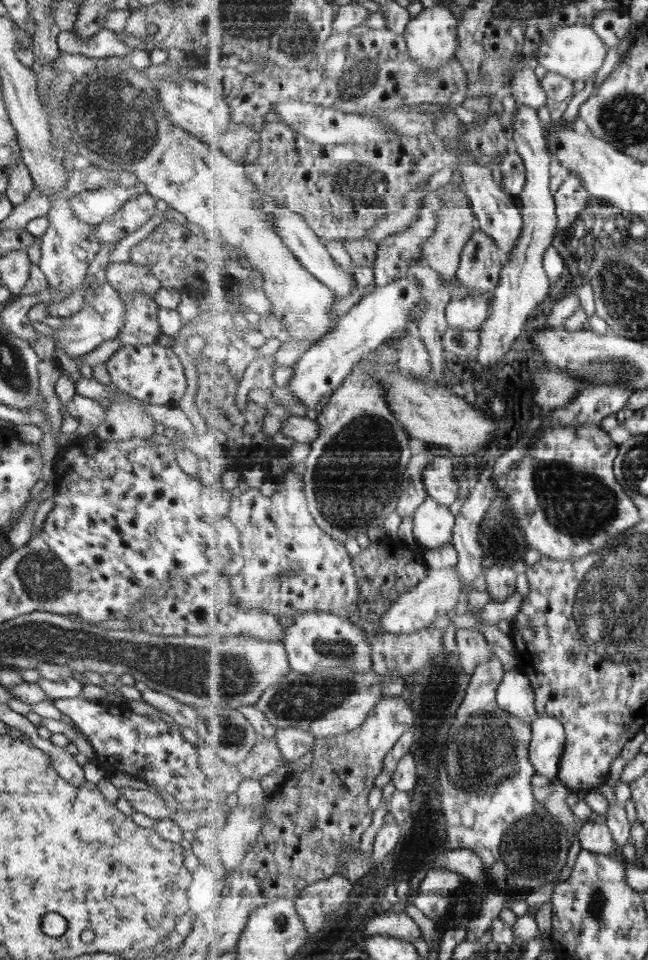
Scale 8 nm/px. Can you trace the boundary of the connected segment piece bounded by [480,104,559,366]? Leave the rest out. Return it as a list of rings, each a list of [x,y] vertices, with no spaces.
[[[519,105],[514,123],[515,149],[523,158],[526,166],[526,185],[518,201],[521,205],[525,226],[521,239],[511,251],[508,260],[504,259],[503,273],[497,289],[493,292],[491,314],[483,324],[481,335],[481,364],[497,364],[509,350],[519,346],[524,338],[528,320],[542,305],[548,302],[551,288],[543,260],[549,246],[556,241],[558,214],[555,194],[551,194],[551,152],[550,142],[546,137],[537,109]]]

